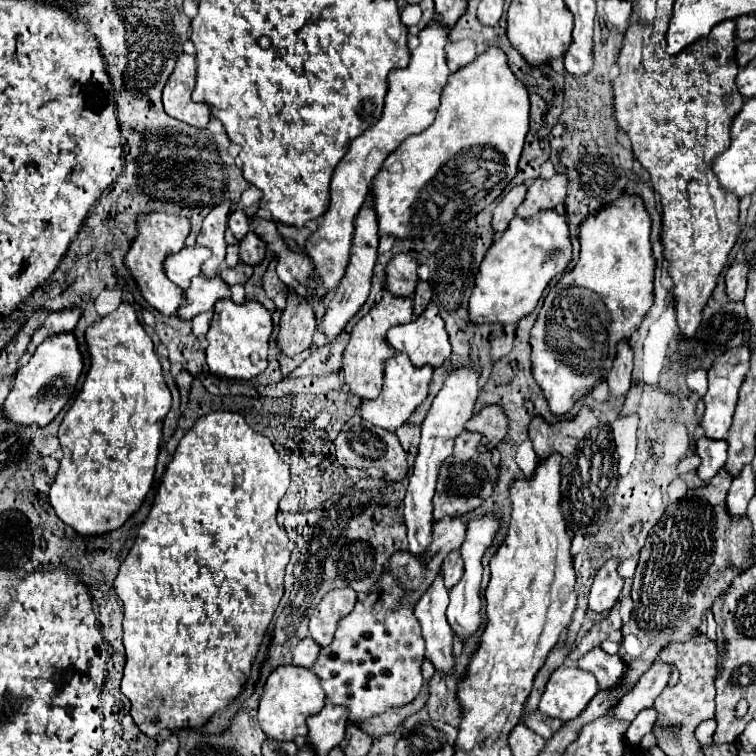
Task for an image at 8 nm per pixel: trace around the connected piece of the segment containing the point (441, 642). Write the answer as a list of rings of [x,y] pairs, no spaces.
[[[438,575],[436,581],[426,589],[420,601],[414,605],[414,615],[420,621],[422,637],[426,641],[426,657],[436,669],[448,673],[452,661],[452,629],[444,617],[448,607],[448,589]]]

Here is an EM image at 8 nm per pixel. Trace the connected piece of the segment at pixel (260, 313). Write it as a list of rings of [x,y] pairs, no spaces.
[[[220,299],[214,305],[210,331],[206,333],[208,349],[206,363],[214,375],[228,379],[252,379],[266,369],[268,341],[272,333],[270,311],[258,301],[234,303],[232,299]]]

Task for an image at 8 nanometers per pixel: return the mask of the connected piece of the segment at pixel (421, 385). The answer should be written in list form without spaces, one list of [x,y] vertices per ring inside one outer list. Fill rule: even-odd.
[[[398,353],[398,355],[390,357],[386,361],[386,365],[384,365],[384,387],[382,387],[382,393],[376,399],[370,399],[370,401],[362,403],[360,417],[370,421],[376,427],[382,427],[382,429],[388,429],[388,431],[396,431],[412,415],[412,411],[426,399],[430,379],[432,379],[432,367],[430,365],[414,367],[404,353]]]

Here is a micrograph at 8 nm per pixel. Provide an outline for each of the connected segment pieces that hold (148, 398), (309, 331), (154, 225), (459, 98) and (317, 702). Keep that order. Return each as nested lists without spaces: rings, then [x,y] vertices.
[[[122,303],[116,311],[94,323],[86,331],[86,341],[90,351],[90,371],[82,391],[58,427],[64,457],[48,497],[56,515],[66,525],[82,537],[94,537],[120,529],[140,509],[148,495],[162,441],[162,423],[170,411],[170,391],[154,353],[152,339],[146,335],[130,303]]]
[[[290,295],[286,299],[286,309],[280,317],[280,331],[276,335],[276,345],[288,357],[306,351],[312,345],[312,335],[316,331],[316,319],[312,305],[304,297]]]
[[[140,213],[136,217],[138,235],[132,239],[132,245],[124,257],[126,267],[132,273],[142,297],[162,315],[174,315],[180,303],[184,301],[182,289],[178,289],[164,273],[164,257],[178,253],[184,247],[184,241],[190,233],[190,221],[172,213]]]
[[[492,47],[478,55],[470,65],[452,73],[446,89],[442,91],[434,123],[420,135],[408,137],[396,151],[392,151],[372,181],[370,197],[378,217],[378,235],[412,241],[426,239],[444,227],[456,227],[476,217],[476,213],[488,207],[516,175],[518,159],[528,133],[528,111],[528,91],[514,77],[508,67],[508,59],[500,49]]]
[[[282,665],[276,667],[264,683],[264,693],[260,697],[258,707],[258,721],[262,731],[278,741],[294,741],[296,737],[306,737],[308,727],[306,719],[316,715],[326,705],[326,695],[320,685],[320,679],[312,669],[296,667],[296,665]]]

